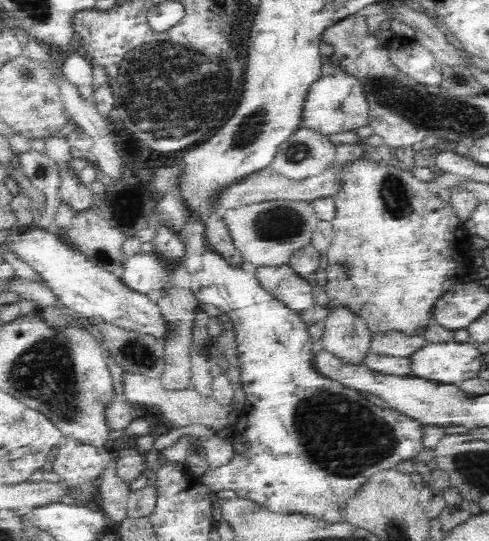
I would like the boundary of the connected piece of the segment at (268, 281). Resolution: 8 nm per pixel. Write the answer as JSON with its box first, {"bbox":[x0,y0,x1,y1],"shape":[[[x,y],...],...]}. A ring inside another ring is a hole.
{"bbox":[253,264,314,313],"shape":[[[289,264],[264,266],[253,271],[261,288],[282,301],[285,307],[301,313],[314,304],[311,294],[312,280],[301,277]]]}

